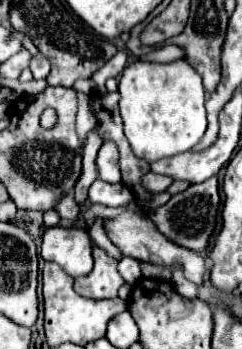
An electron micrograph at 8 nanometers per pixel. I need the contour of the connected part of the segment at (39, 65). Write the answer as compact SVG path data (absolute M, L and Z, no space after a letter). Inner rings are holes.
M38 53L30 61L30 71L32 71L34 79L44 79L50 73L50 61L42 53Z

